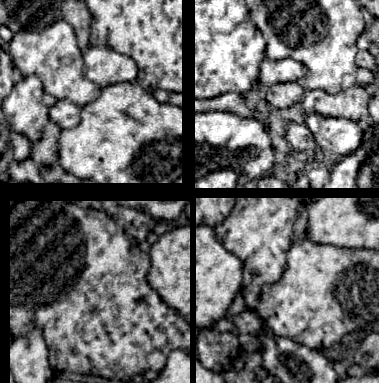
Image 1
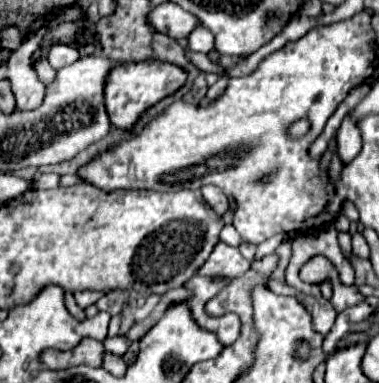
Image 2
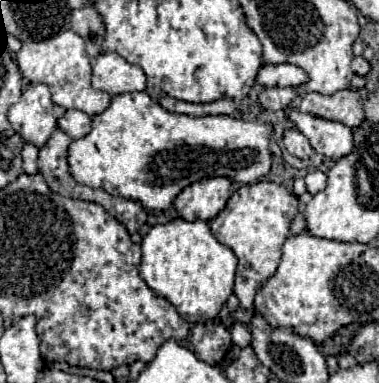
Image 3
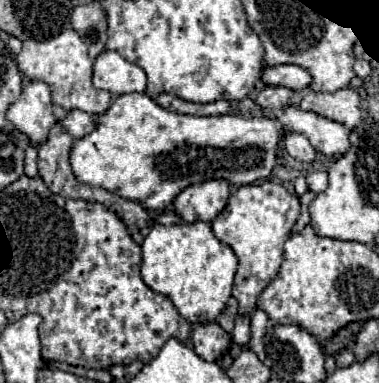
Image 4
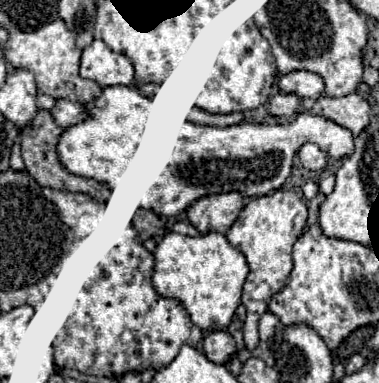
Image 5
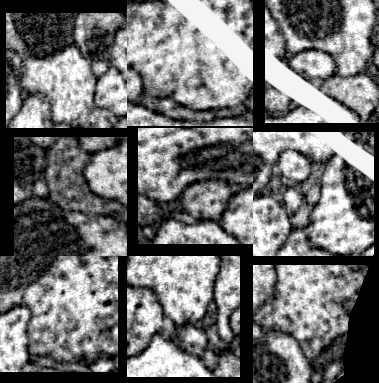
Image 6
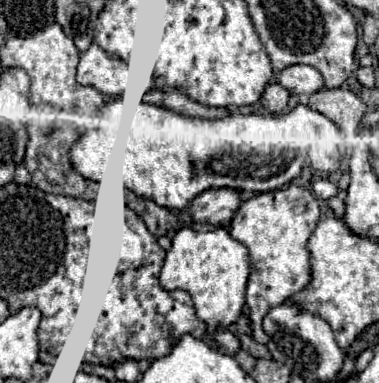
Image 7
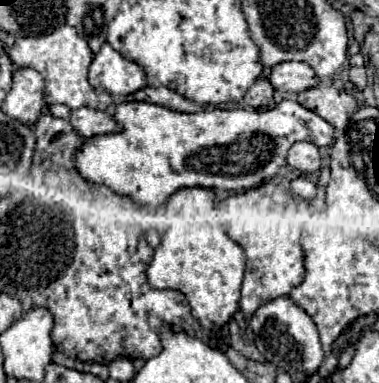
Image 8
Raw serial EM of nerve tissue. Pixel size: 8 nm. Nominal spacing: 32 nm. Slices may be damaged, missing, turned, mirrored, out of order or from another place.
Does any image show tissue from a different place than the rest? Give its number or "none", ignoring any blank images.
2

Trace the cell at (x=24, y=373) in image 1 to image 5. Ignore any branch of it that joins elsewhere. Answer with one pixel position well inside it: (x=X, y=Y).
(x=11, y=339)

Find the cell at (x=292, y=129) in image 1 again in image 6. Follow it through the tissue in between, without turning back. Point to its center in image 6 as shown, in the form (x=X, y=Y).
(x=295, y=166)

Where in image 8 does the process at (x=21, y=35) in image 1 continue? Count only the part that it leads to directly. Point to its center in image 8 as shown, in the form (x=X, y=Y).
(x=63, y=58)

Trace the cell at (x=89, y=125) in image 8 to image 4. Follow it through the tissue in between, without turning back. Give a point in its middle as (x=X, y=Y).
(x=79, y=124)

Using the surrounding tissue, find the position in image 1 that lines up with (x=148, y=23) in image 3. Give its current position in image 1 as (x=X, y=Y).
(x=140, y=14)

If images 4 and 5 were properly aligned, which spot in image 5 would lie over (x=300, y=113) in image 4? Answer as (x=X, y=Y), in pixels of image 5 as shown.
(x=311, y=120)

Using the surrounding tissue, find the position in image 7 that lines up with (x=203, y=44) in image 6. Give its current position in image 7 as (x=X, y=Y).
(x=212, y=40)

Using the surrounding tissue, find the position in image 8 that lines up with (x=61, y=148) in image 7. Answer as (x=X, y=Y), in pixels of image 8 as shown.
(x=63, y=150)

